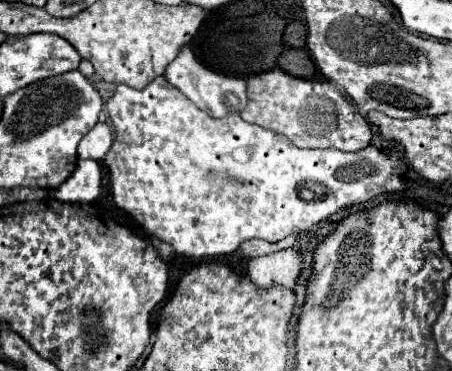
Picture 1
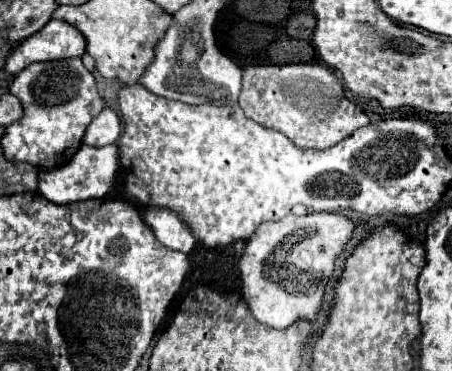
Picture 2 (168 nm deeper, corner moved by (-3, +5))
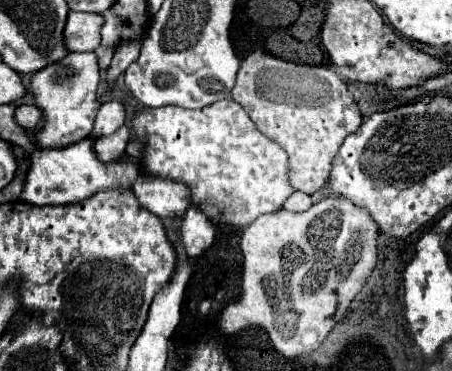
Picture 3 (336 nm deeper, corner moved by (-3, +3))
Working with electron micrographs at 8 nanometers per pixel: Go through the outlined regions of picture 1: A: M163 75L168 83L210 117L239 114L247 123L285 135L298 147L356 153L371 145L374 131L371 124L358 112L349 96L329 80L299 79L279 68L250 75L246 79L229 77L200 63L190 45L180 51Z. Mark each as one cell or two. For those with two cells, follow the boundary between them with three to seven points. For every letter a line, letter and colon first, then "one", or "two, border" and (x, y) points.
A: two, border (246, 79), (247, 105), (238, 113)

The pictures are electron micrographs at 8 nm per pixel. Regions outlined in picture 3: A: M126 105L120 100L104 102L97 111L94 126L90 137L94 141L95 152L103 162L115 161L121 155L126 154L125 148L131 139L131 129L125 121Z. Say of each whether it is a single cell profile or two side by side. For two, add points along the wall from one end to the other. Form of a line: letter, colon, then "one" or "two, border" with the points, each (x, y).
A: two, border (126, 124), (121, 125), (108, 135), (100, 135), (93, 140)

